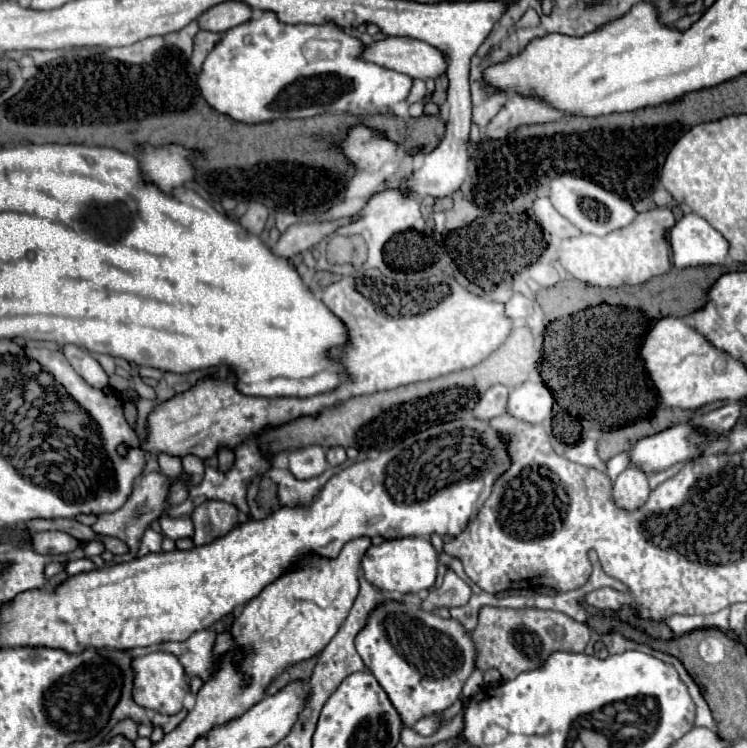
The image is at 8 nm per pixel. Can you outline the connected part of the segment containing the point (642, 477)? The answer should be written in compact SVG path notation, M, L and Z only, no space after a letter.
M629 465L613 485L613 497L617 505L631 511L647 501L649 491L651 489L647 483L647 475L637 465Z

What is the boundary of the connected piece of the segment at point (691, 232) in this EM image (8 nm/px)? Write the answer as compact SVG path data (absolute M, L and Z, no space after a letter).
M689 213L669 231L673 263L677 269L699 265L723 265L729 243L703 217Z

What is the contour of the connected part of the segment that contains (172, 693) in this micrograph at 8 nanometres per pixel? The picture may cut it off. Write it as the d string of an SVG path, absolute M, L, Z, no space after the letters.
M157 651L157 653L143 655L143 657L135 657L133 669L137 673L133 697L141 707L161 711L163 715L175 715L183 709L183 697L189 691L189 683L187 683L185 669L175 655L165 653L165 651Z

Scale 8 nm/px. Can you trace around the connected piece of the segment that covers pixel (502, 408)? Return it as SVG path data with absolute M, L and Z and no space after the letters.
M493 385L477 403L475 417L489 421L497 415L503 415L507 411L507 399L509 399L509 387L505 385Z

